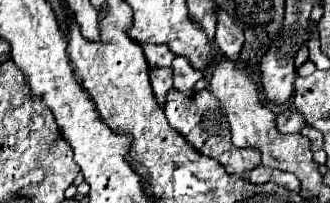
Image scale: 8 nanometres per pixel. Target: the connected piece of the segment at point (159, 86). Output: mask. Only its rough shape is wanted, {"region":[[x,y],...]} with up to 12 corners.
{"region":[[151,69],[153,95],[165,107],[173,85],[171,69]]}

